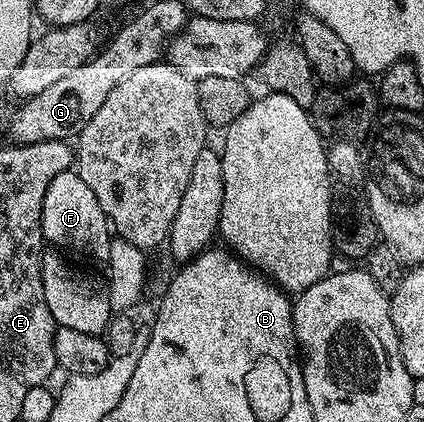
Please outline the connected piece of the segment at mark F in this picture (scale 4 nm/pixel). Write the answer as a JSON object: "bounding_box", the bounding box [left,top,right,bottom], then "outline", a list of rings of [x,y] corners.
{"bounding_box":[39,168,113,259],"outline":[[[74,168],[61,171],[61,175],[56,175],[53,183],[49,183],[41,203],[39,226],[43,232],[43,241],[56,250],[66,251],[68,254],[88,253],[89,256],[99,259],[105,259],[109,255],[113,230],[105,211],[101,211],[101,203],[97,203],[97,195],[93,195],[93,190]]]}

